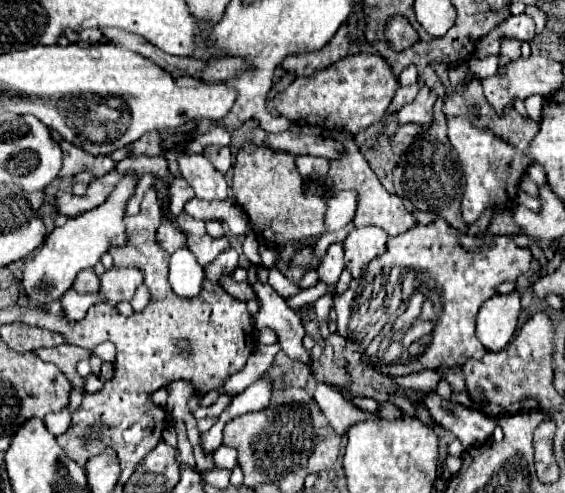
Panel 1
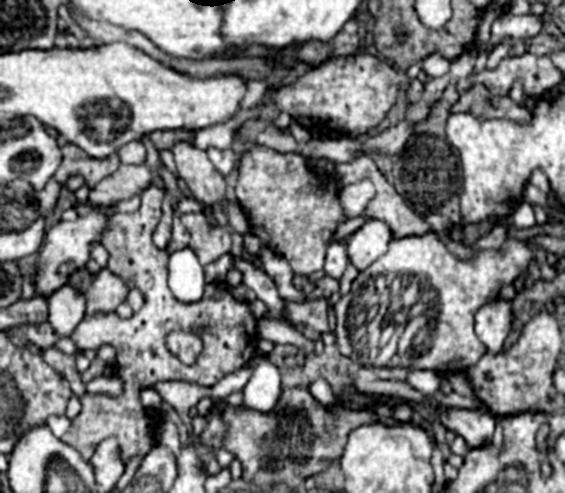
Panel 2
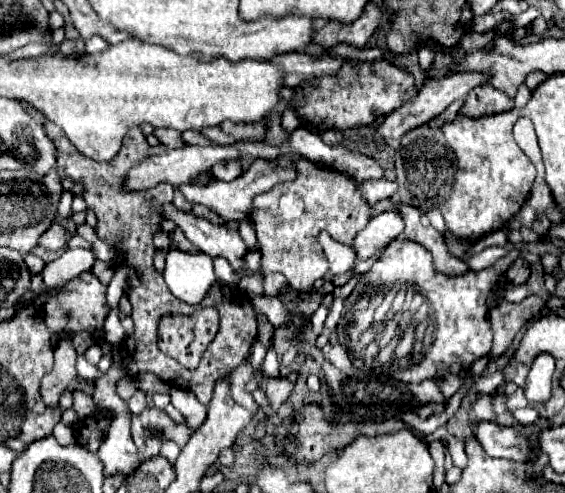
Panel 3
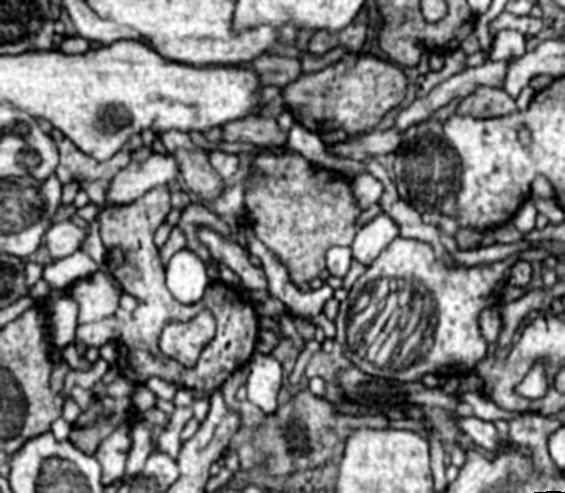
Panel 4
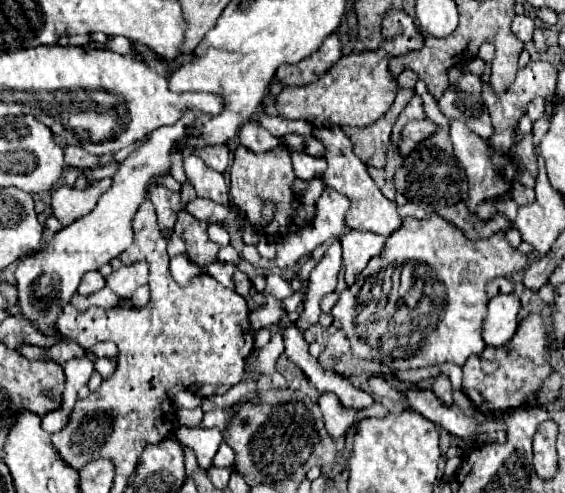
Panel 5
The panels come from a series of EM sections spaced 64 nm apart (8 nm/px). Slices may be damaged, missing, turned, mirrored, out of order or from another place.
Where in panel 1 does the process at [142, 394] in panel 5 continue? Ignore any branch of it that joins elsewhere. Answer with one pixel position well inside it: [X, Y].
[222, 333]

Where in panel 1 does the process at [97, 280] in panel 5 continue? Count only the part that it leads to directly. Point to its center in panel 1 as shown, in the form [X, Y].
[87, 282]

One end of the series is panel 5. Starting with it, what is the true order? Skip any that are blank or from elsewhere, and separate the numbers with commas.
5, 1, 2, 4, 3

